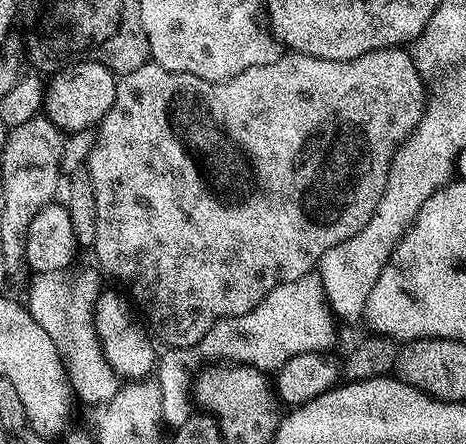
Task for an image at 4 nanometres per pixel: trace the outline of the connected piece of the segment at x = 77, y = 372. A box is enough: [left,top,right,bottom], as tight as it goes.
[26,269,113,395]

